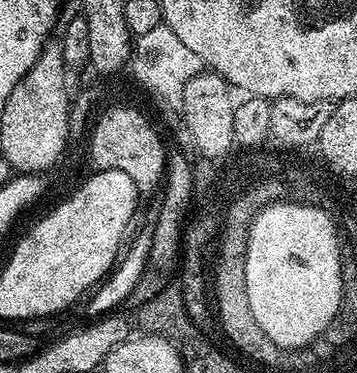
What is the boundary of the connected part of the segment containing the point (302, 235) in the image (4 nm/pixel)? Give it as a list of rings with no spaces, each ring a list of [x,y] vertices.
[[[286,199],[265,205],[251,218],[248,227],[244,247],[244,274],[246,299],[250,299],[250,311],[256,309],[254,319],[258,322],[258,327],[268,329],[268,333],[272,333],[272,337],[276,337],[280,345],[300,345],[300,341],[308,341],[308,337],[312,337],[312,333],[316,333],[316,329],[320,329],[320,325],[324,325],[324,321],[328,321],[332,313],[336,313],[336,301],[340,301],[340,273],[336,273],[336,241],[332,234],[332,225],[328,225],[328,217],[324,217],[324,213],[320,213],[317,209],[296,209],[296,205],[288,204]]]

